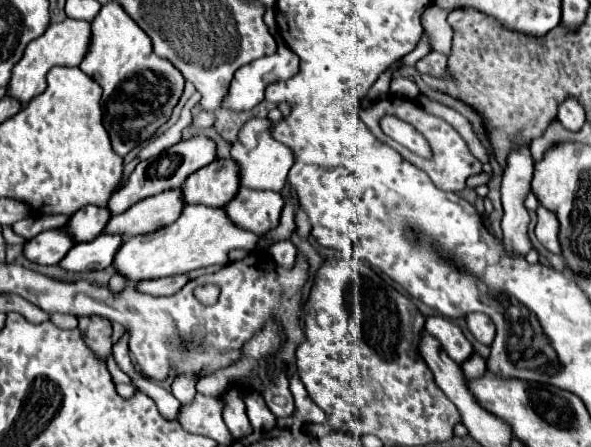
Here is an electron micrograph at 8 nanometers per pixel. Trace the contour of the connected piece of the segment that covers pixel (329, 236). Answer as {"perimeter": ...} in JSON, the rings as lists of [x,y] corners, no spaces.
{"perimeter":[[[313,227],[311,229],[311,235],[317,239],[317,243],[321,243],[323,247],[329,247],[329,249],[337,249],[337,251],[343,251],[351,241],[341,235],[341,233],[335,233],[331,229],[325,229],[325,227]]]}

